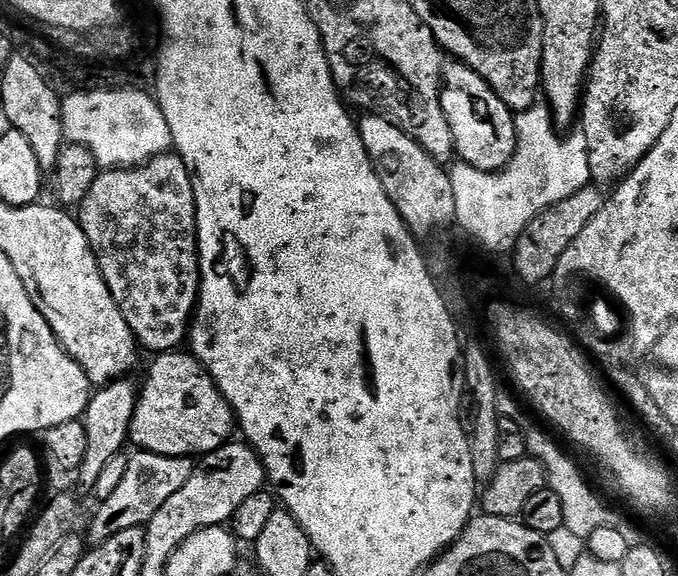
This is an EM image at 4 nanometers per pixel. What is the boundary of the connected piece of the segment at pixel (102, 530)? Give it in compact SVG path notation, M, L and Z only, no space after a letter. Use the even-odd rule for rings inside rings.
M143 450L133 451L128 456L126 475L122 482L110 494L110 498L99 501L96 513L92 516L92 525L86 531L86 540L89 545L105 544L114 534L122 534L122 530L144 528L162 510L162 505L173 494L178 494L186 482L190 482L190 474L194 467L193 461L187 456L163 456Z

